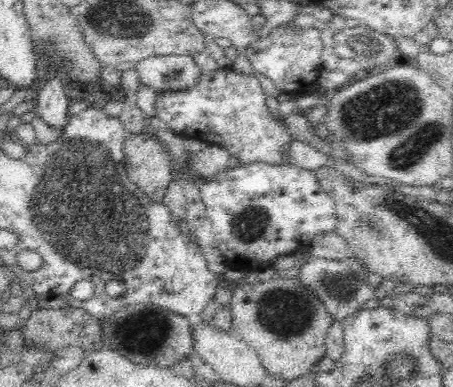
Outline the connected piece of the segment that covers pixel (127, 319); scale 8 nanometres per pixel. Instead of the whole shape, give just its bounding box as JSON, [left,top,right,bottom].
[101,305,195,367]

